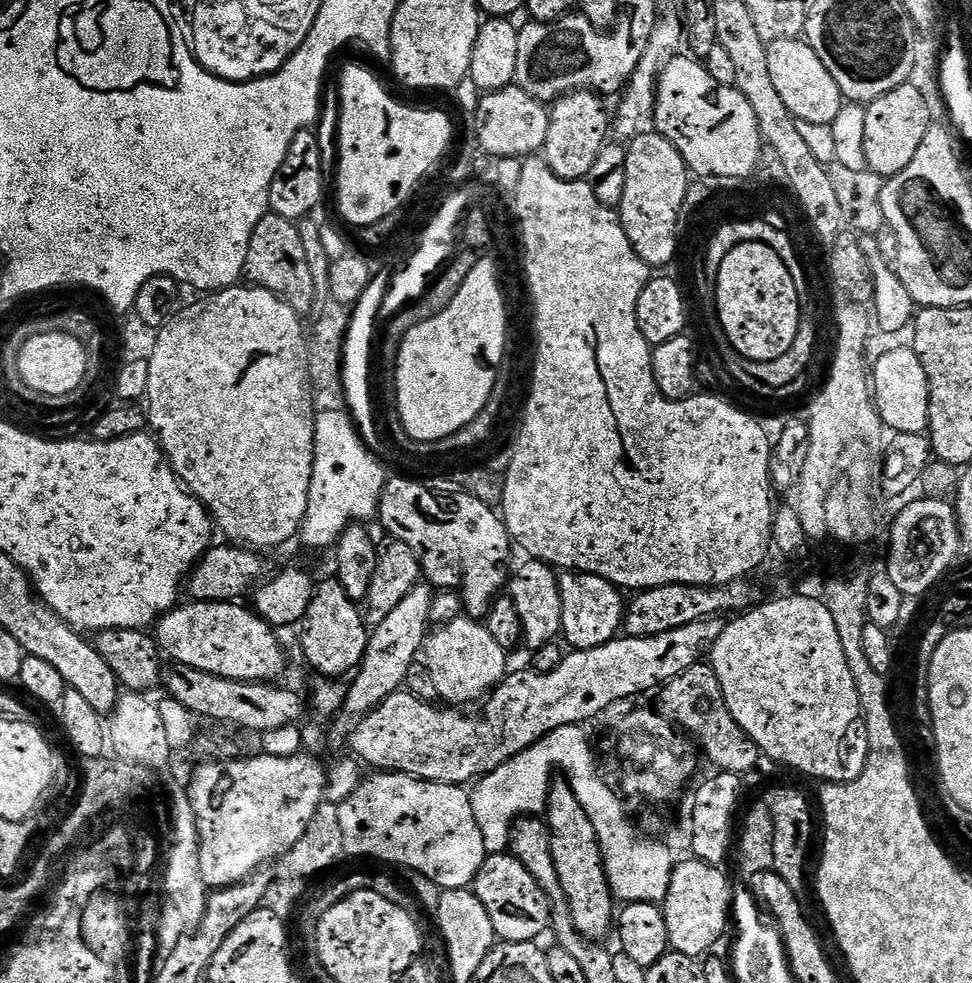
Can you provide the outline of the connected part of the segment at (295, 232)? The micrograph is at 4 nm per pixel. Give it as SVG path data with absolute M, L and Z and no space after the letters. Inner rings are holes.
M269 211L262 222L254 226L254 234L250 234L250 250L246 250L244 276L249 285L274 294L301 318L315 309L314 270L310 270L310 262L302 246L302 234L295 220L287 220Z

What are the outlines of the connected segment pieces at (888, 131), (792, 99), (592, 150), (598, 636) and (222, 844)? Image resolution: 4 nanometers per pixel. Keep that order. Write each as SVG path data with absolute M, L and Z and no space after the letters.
M909 82L898 86L898 90L882 94L882 98L873 100L864 108L868 170L883 178L898 175L906 170L906 166L910 166L910 162L914 162L914 154L918 154L922 138L926 138L929 128L933 127L934 120L928 109L928 100L914 85Z
M807 39L779 40L769 44L768 61L770 62L770 78L774 81L782 102L786 102L786 110L790 110L790 114L805 125L831 126L834 118L838 118L840 109L844 107L846 101L838 90L838 82L830 78L830 70L822 66L822 58L814 54Z
M572 92L553 103L549 113L550 130L542 154L554 174L563 180L587 179L596 157L607 143L612 116L603 100L599 93Z
M568 570L559 577L560 597L562 598L562 636L572 643L575 651L594 650L606 642L617 639L624 627L624 613L626 609L625 593L606 578L589 572Z
M261 754L236 760L209 760L197 767L190 783L190 797L196 809L197 830L200 833L201 870L209 889L228 888L232 884L237 884L239 880L244 880L246 877L252 875L253 872L261 871L265 866L271 865L273 862L279 860L281 856L284 856L299 842L302 834L306 834L310 822L316 817L316 812L320 809L321 804L325 803L325 788L328 784L328 773L325 765L320 765L315 760L316 758L312 754L299 754L290 757Z

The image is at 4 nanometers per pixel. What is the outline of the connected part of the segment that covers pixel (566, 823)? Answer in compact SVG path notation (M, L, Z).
M567 779L558 780L549 787L546 801L546 823L552 835L554 868L558 870L558 882L568 902L572 921L588 939L600 942L614 928L614 897L604 869L604 855L594 830L594 822L590 822L586 810L582 810L578 794L574 794Z

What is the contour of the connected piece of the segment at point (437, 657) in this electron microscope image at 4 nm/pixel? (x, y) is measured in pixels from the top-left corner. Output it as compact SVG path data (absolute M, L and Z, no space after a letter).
M469 616L458 617L450 623L439 625L425 639L424 661L430 668L440 700L450 706L468 706L464 704L481 701L507 675L506 656L507 651L495 642L488 628L481 621Z

